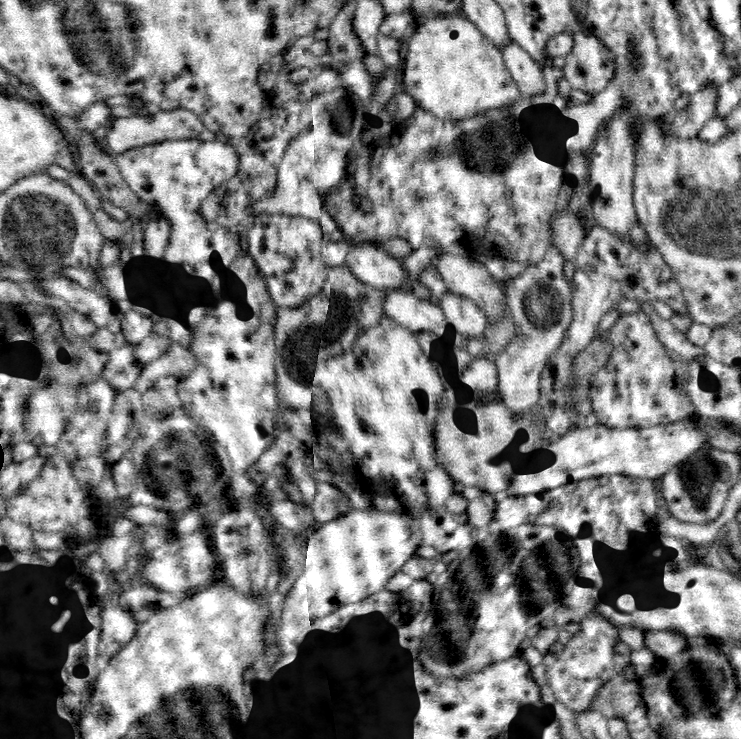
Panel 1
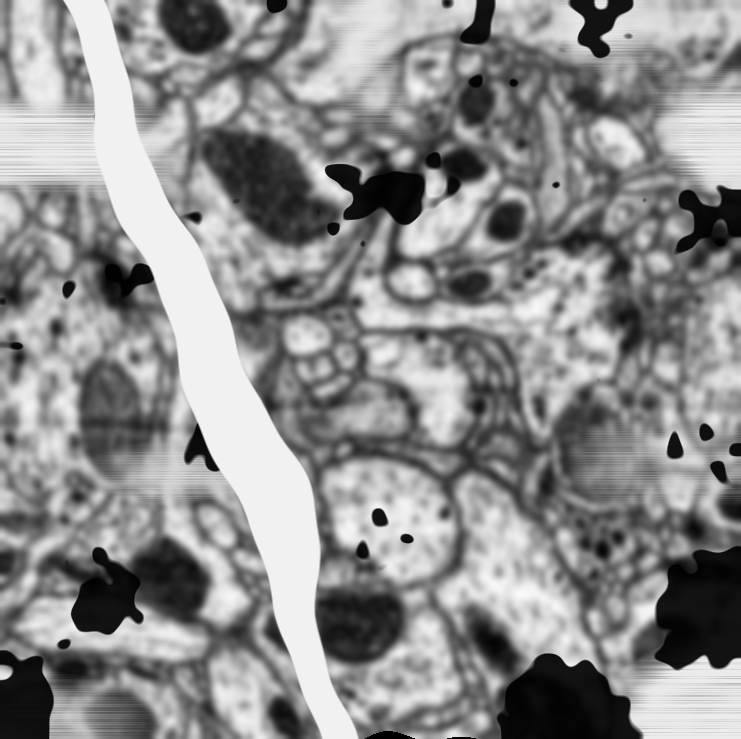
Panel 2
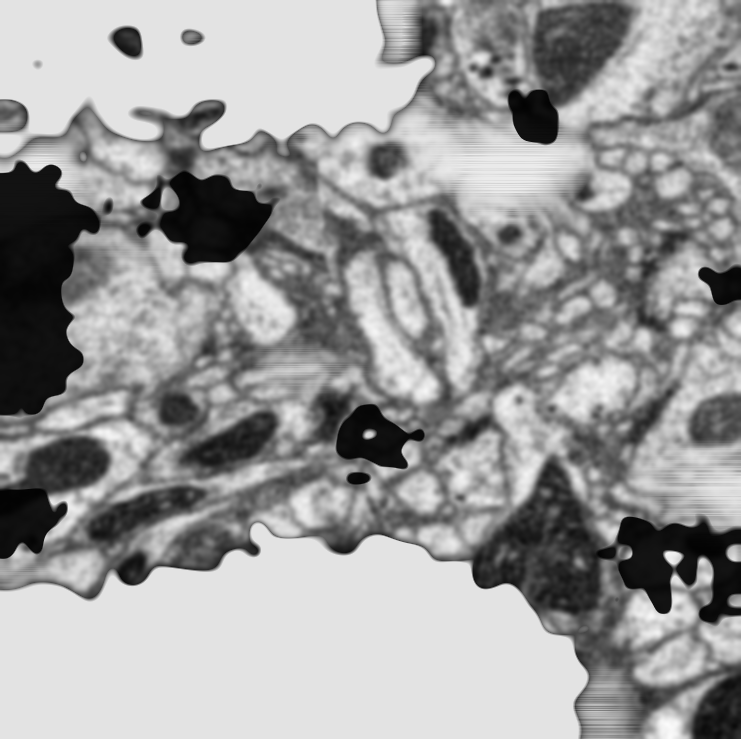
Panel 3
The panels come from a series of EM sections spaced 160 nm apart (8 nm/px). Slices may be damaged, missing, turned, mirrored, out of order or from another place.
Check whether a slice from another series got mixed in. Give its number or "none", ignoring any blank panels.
3

